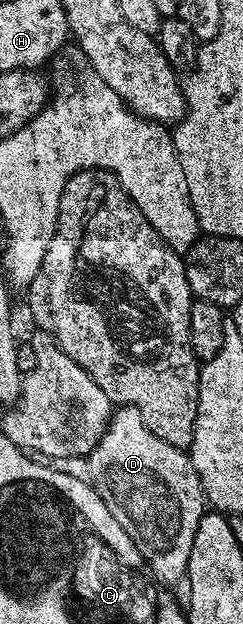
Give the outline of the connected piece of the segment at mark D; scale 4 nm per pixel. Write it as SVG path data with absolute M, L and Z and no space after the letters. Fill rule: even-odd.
M121 407L110 416L109 426L105 428L105 434L102 435L99 443L89 453L87 458L87 480L99 495L99 499L103 499L103 503L107 503L107 511L111 511L111 515L115 515L115 519L119 519L119 527L123 527L123 531L127 531L127 535L131 535L135 547L139 547L141 558L145 560L149 573L165 587L175 584L176 581L184 582L187 577L187 563L191 559L191 543L195 543L195 527L199 527L199 519L207 511L205 488L202 487L199 475L195 471L192 456L186 450L167 443L167 439L159 439L159 435L155 435L155 431L151 431L143 423L137 409Z

